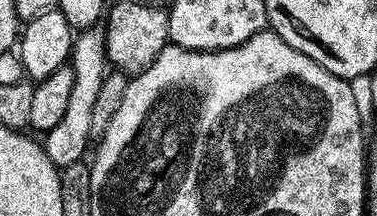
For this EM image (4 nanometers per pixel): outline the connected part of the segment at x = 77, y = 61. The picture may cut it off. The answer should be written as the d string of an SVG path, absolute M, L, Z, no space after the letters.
M94 27L84 29L74 38L69 56L69 68L71 71L71 90L67 96L67 102L63 108L61 119L57 119L57 125L46 130L41 144L49 159L57 167L62 167L74 161L83 161L83 152L87 149L87 139L92 136L90 123L92 122L93 105L97 100L97 93L101 89L105 76L105 33L102 28Z

